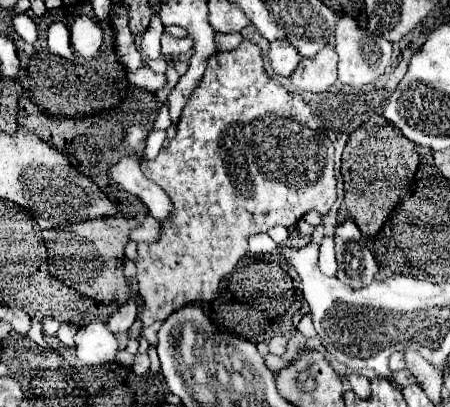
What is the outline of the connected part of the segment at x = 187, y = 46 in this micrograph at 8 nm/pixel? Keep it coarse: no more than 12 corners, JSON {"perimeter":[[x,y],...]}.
{"perimeter":[[162,35],[162,55],[180,57],[192,49],[192,39]]}

